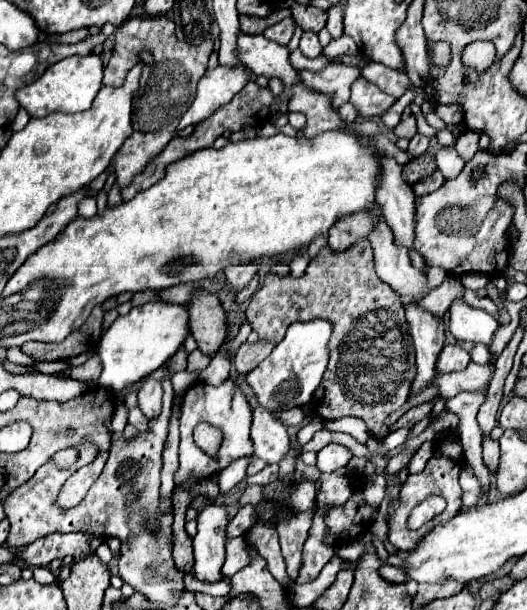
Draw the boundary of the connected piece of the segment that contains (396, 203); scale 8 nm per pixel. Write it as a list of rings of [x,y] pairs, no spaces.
[[[382,158],[382,180],[376,190],[376,202],[394,234],[396,246],[412,250],[416,238],[416,196],[412,186],[402,180],[402,168],[396,160]]]

